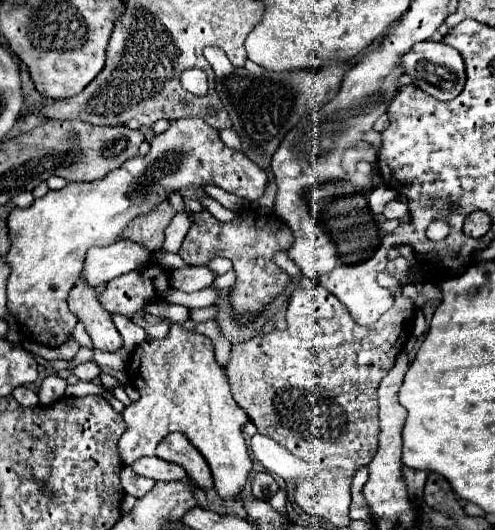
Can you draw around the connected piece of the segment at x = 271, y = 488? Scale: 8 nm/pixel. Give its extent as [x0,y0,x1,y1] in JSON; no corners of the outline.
[253,472,279,502]

